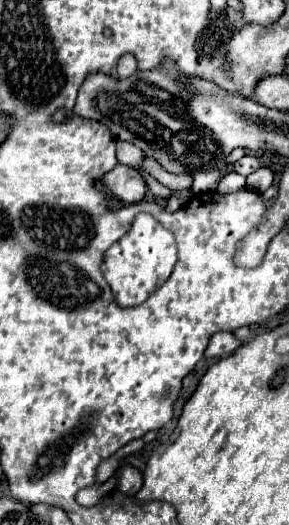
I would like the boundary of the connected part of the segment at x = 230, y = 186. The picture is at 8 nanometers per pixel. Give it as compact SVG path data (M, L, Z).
M227 172L227 174L221 178L217 192L229 194L229 192L235 192L235 190L241 190L241 188L245 188L245 176L241 176L241 174L237 174L237 172Z

